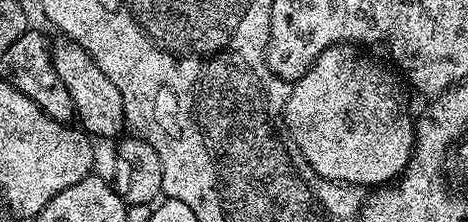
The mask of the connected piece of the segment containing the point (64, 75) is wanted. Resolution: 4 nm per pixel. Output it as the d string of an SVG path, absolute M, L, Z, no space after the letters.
M64 35L58 36L57 39L58 41L54 40L51 45L55 71L59 71L63 87L67 87L67 95L71 95L76 120L78 122L81 120L80 128L93 139L117 136L120 138L125 133L124 129L127 129L123 95L119 95L115 83L111 83L107 75L99 71L99 63L95 63L95 59L91 59L91 55L87 55L87 51L79 47L79 43Z

